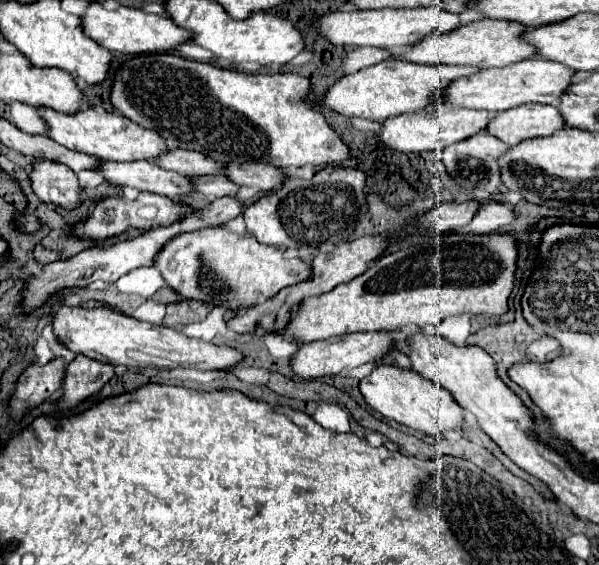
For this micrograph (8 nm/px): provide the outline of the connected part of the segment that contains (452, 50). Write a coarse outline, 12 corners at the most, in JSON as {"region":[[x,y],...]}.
{"region":[[485,18],[429,36],[397,58],[509,66],[537,54],[529,28]]}

